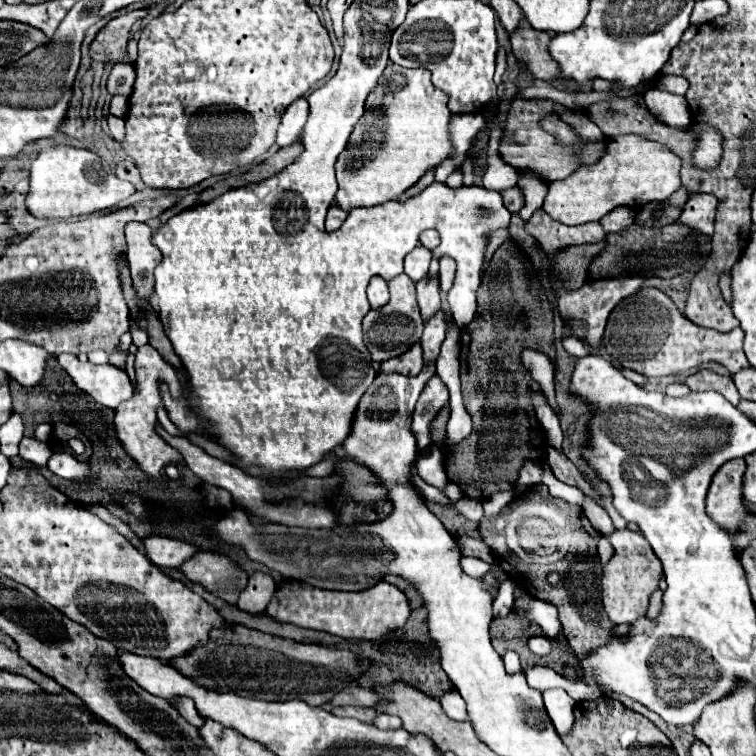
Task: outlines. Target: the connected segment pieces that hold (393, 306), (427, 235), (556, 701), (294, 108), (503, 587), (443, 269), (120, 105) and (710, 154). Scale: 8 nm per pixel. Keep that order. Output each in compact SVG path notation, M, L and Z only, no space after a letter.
M400 274L394 280L390 280L388 286L390 286L390 302L378 310L370 310L364 316L364 342L372 354L374 364L380 364L388 358L394 358L406 352L410 344L416 344L420 340L422 328L424 328L424 320L416 304L414 282L406 274Z
M424 230L424 232L420 234L420 244L426 246L428 250L434 250L434 248L440 244L438 232L436 232L436 230Z
M562 688L546 690L542 696L544 696L546 714L552 720L554 728L556 728L556 734L560 738L568 736L572 732L572 724L574 724L574 706L576 706L576 702Z
M300 98L294 104L290 104L290 108L286 108L282 122L278 126L276 144L280 148L294 144L300 138L300 132L302 132L306 120L308 120L308 102L306 102L306 98Z
M506 580L504 584L500 584L498 598L494 600L494 616L496 616L496 618L506 616L506 614L512 610L512 606L514 606L512 592L514 592L514 582L512 582L512 580Z
M442 256L440 258L440 290L444 294L448 294L448 290L452 288L454 274L456 274L456 262L450 256Z
M114 96L112 102L110 102L110 114L118 116L118 118L124 118L128 114L128 98Z
M708 128L702 132L696 144L694 164L700 164L702 170L714 170L720 158L722 158L722 136L718 130Z

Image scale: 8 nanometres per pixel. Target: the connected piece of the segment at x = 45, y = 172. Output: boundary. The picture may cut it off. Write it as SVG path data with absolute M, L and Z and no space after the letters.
M54 146L40 152L38 158L32 162L26 208L36 218L62 220L102 212L106 208L116 206L132 194L134 186L110 174L108 164L98 154L70 146Z

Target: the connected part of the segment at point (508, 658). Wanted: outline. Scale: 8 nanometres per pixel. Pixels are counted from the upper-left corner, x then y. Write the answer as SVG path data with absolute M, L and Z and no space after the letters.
M506 652L504 654L504 668L508 674L516 674L516 672L522 672L522 666L520 666L520 658L516 652Z

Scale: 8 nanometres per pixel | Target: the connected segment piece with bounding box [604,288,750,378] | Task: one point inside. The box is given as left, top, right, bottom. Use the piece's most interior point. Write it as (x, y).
(639, 328)

